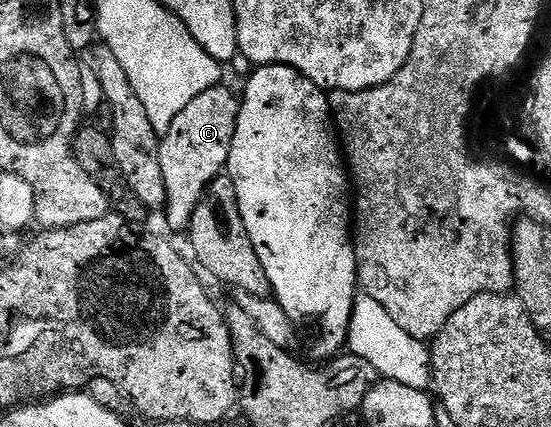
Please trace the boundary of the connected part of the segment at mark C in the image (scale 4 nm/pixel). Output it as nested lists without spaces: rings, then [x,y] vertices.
[[[218,83],[215,87],[203,91],[203,95],[195,95],[195,99],[191,99],[191,103],[187,103],[187,107],[183,107],[179,115],[175,115],[171,127],[160,138],[159,163],[163,167],[163,183],[165,184],[163,214],[165,213],[165,221],[171,228],[188,230],[206,187],[226,172],[231,155],[231,143],[235,135],[235,123],[240,110],[238,94],[236,92],[233,94],[225,83]]]

